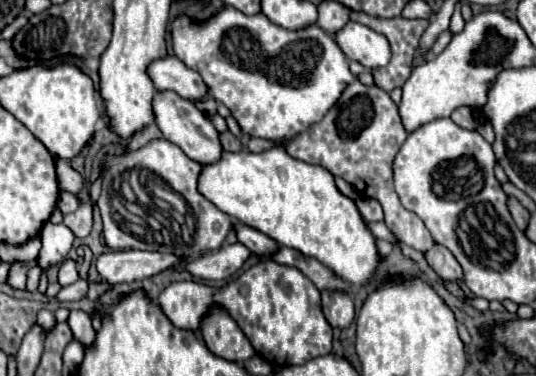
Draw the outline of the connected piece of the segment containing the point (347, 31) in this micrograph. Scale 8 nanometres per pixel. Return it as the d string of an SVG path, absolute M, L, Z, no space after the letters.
M349 22L343 30L335 34L335 42L349 60L363 64L367 70L389 64L389 40L383 34L371 30L369 26Z

